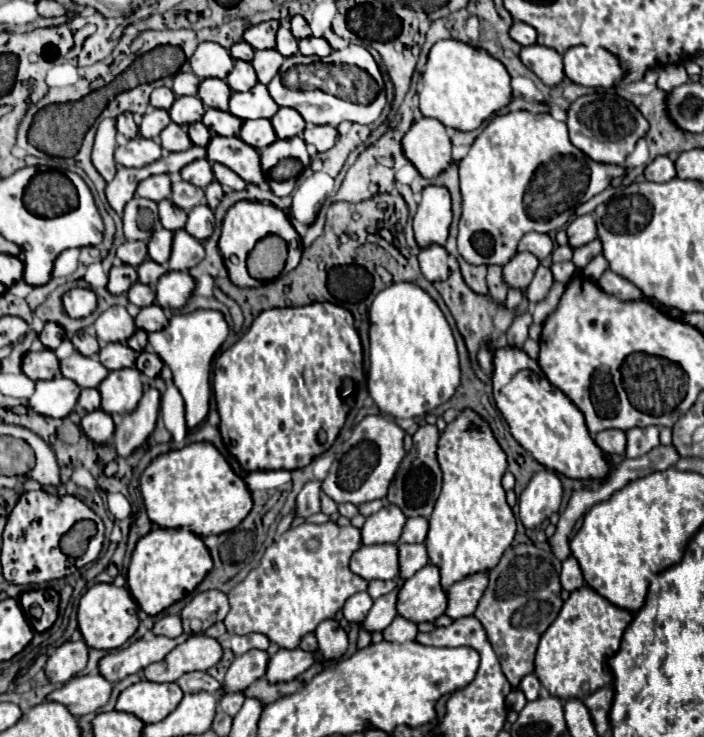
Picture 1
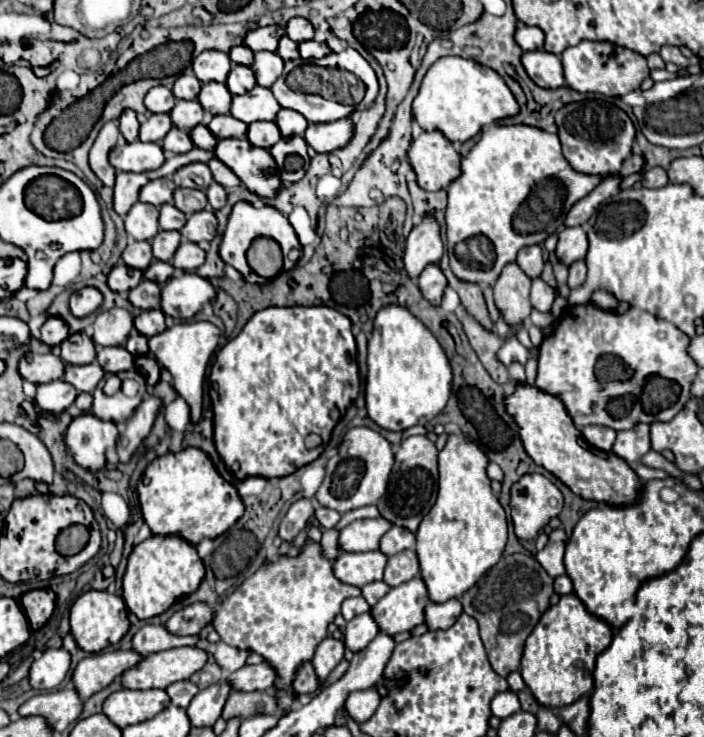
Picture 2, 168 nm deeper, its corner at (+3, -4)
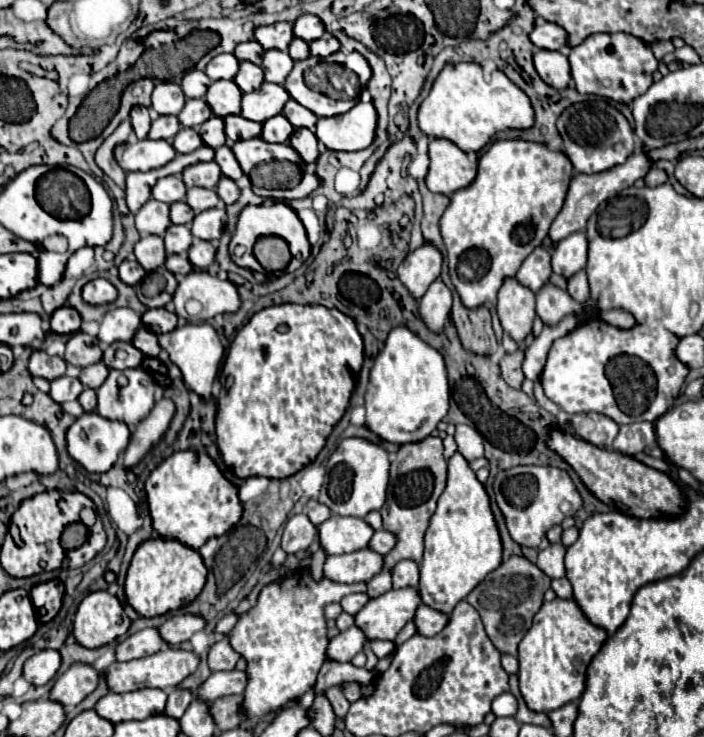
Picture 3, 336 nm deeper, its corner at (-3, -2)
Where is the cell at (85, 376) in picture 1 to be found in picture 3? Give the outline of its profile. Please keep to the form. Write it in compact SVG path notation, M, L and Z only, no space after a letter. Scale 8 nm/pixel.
M97 362L97 364L91 364L91 366L83 368L81 374L79 374L79 380L81 380L83 386L97 390L105 382L107 374L109 374L109 368L103 362Z

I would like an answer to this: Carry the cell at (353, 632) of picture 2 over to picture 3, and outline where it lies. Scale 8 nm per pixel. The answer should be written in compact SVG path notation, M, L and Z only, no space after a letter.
M353 624L339 636L331 638L329 648L327 648L327 658L337 660L337 662L349 662L367 644L369 644L369 638L363 634L363 630L359 630L359 626Z

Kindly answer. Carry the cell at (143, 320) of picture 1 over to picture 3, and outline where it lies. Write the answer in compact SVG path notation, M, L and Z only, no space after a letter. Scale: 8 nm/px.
M155 308L155 310L147 310L141 316L143 324L147 330L155 332L155 334L165 334L177 328L177 314L169 312L165 308Z

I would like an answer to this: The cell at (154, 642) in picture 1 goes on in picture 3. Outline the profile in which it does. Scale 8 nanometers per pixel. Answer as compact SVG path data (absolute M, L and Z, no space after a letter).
M77 662L63 676L59 676L49 698L61 702L63 706L79 704L97 688L99 676L101 676L101 672L95 666Z

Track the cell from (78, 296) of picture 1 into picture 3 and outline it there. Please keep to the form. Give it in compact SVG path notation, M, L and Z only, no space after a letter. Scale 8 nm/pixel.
M103 278L91 280L89 284L83 286L83 300L87 304L93 304L93 306L109 304L109 302L115 302L115 298L117 298L115 286Z

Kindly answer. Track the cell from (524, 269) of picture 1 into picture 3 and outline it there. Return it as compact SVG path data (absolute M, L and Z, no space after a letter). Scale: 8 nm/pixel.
M507 278L499 290L497 312L503 330L515 342L521 342L533 328L535 294L527 290L527 286L523 286L517 278Z

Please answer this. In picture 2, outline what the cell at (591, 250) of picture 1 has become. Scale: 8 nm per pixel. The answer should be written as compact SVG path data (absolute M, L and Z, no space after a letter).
M579 260L575 264L569 266L569 280L567 280L567 286L573 290L573 288L579 288L583 282L585 282L585 274L587 274L587 268L585 268L585 262Z

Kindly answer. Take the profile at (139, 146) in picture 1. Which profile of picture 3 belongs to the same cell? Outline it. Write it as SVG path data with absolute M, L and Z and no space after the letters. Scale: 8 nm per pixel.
M137 140L135 144L123 144L115 150L117 164L131 172L131 170L153 170L165 166L169 160L175 158L175 148L167 140Z

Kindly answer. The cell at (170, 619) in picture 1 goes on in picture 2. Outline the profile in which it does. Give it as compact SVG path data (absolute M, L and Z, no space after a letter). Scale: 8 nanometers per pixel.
M147 624L133 636L131 642L135 652L139 652L141 656L149 656L177 646L195 646L199 642L199 636L173 636L165 632L165 626Z

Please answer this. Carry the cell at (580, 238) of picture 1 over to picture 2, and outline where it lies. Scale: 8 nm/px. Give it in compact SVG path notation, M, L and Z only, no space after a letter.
M577 226L577 228L565 228L559 234L555 256L565 266L571 266L573 262L585 258L587 246L589 246L589 242L587 242L587 236L585 236L585 232L583 232L581 226Z

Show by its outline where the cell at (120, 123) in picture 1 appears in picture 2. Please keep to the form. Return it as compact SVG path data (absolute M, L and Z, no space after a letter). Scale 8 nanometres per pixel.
M125 110L119 118L119 130L121 134L125 136L127 142L133 142L137 140L139 136L139 120L137 120L137 114L133 110Z

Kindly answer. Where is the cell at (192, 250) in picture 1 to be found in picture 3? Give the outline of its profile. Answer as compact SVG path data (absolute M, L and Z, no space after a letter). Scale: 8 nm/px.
M195 238L189 252L187 252L187 258L195 268L205 270L207 266L211 266L211 262L215 258L215 248L211 246L211 242L203 242L203 240Z

